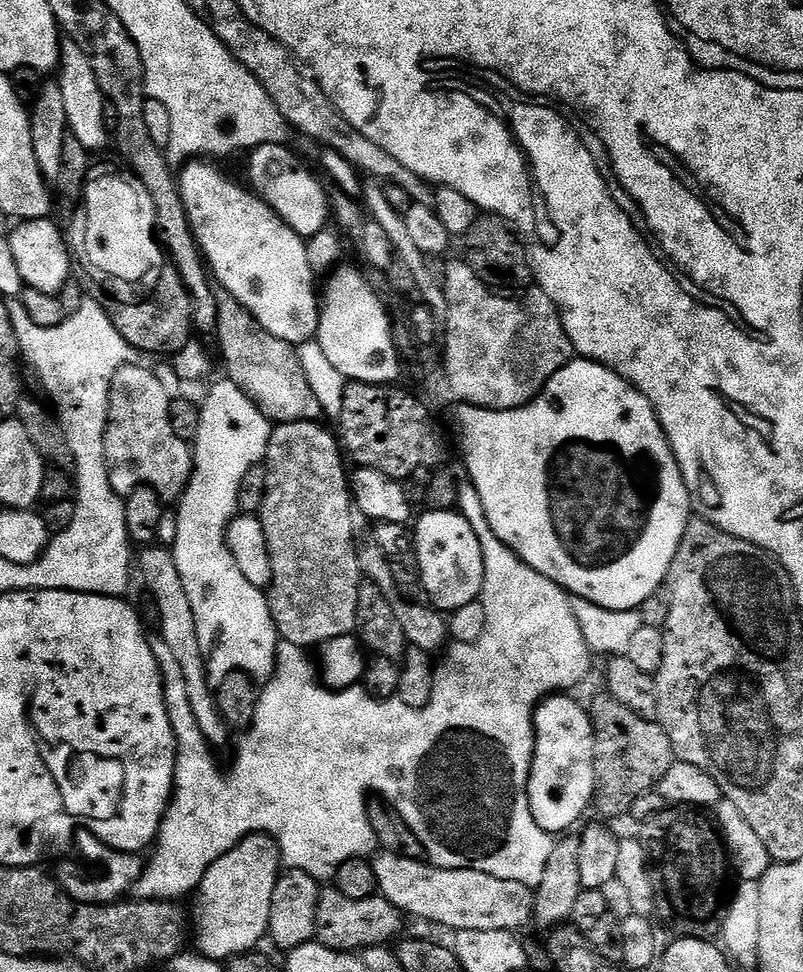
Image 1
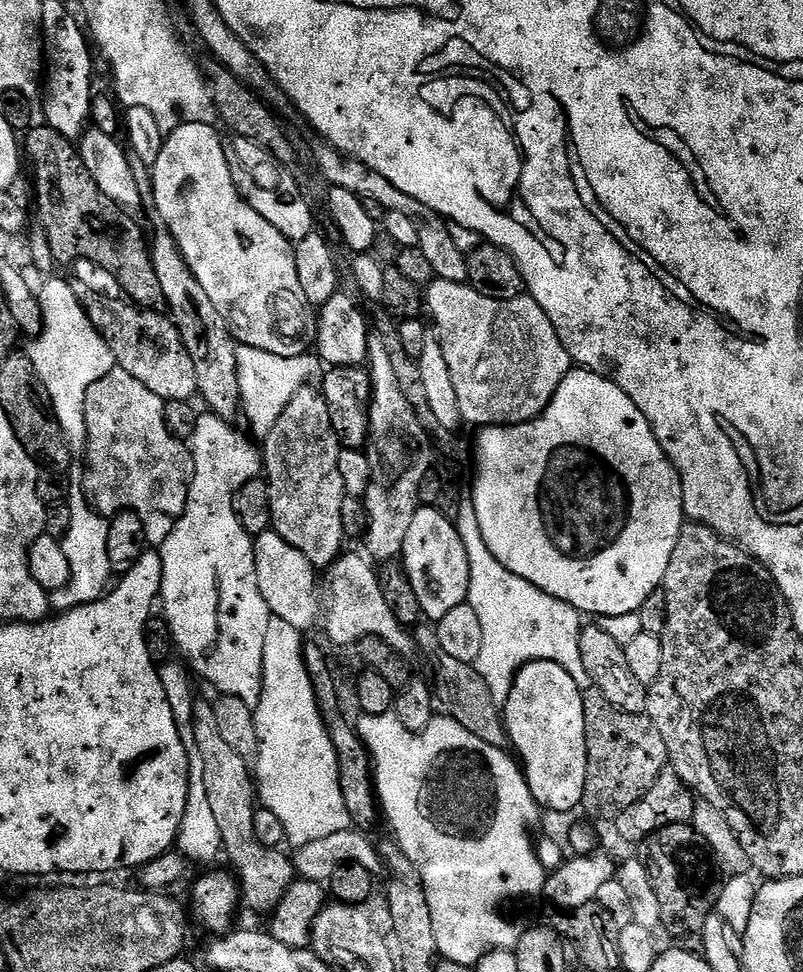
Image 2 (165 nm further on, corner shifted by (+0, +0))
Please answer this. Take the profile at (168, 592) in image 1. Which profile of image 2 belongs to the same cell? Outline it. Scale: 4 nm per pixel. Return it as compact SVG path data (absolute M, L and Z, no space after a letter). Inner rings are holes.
M200 700L190 708L190 731L196 739L195 751L200 751L200 764L204 767L202 783L206 790L206 798L214 822L217 823L218 834L223 851L228 852L228 860L236 867L235 879L239 885L242 904L252 912L272 914L276 907L284 901L284 895L293 880L297 879L289 853L282 852L279 847L268 847L256 838L254 816L258 807L258 796L254 791L254 776L250 764L245 757L234 754L234 750L222 742L222 734L218 731L218 718L214 714L209 701Z

